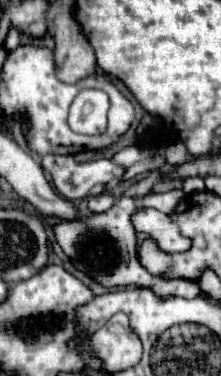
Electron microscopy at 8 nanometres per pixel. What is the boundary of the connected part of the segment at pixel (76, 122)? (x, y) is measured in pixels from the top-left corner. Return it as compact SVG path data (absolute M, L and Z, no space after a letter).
M80 90L70 106L68 124L78 134L98 134L106 130L108 96L102 90Z

